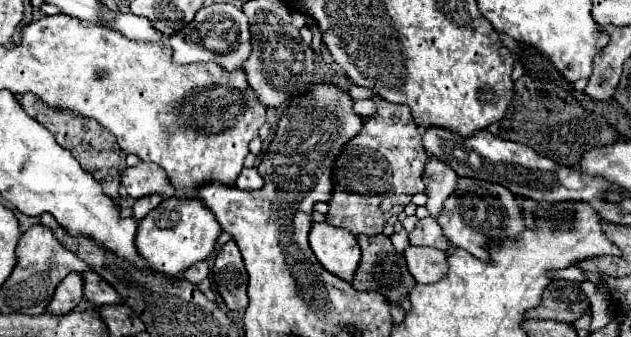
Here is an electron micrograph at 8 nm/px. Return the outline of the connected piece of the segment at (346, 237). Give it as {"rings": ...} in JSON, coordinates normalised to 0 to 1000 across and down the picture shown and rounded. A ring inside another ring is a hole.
{"rings":[[[518,659],[496,665],[490,688],[490,718],[496,754],[515,801],[537,819],[547,837],[559,831],[559,813],[572,772],[572,742],[566,706],[556,688],[531,677]]]}

